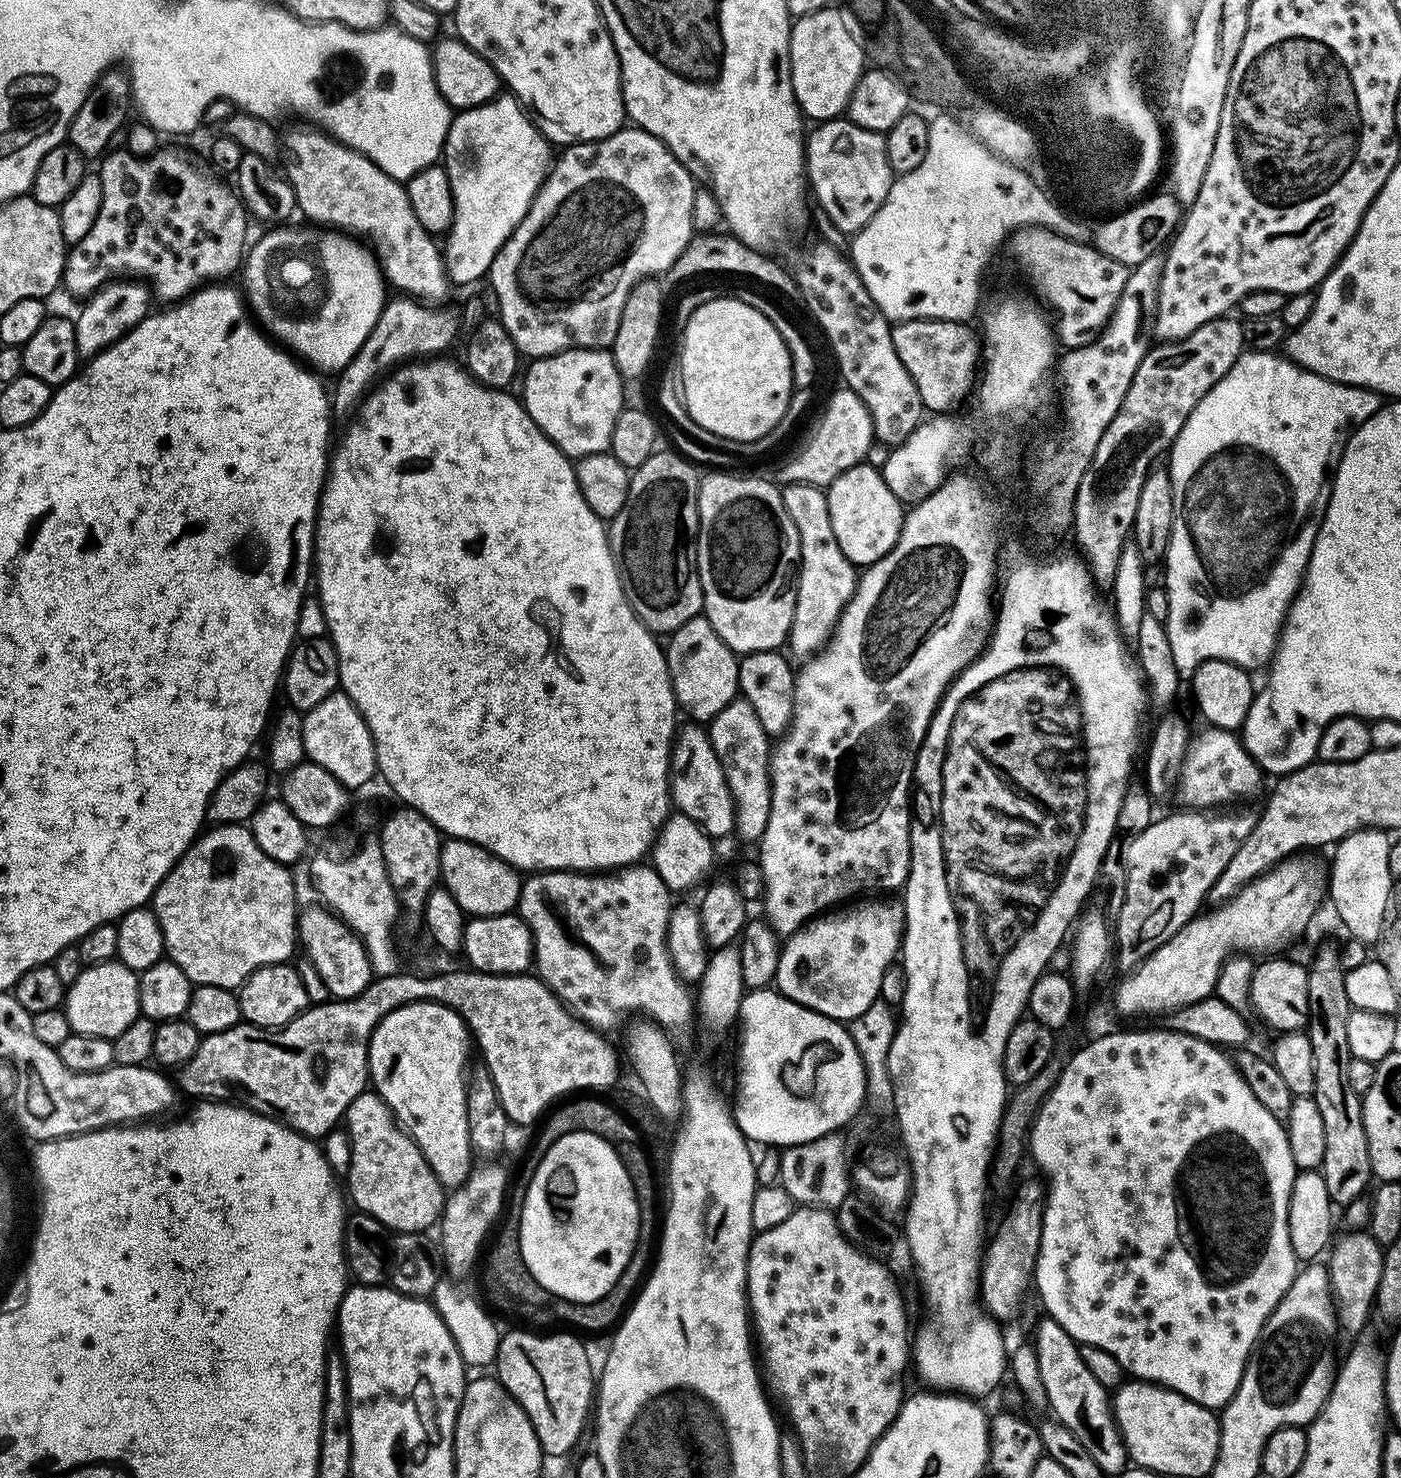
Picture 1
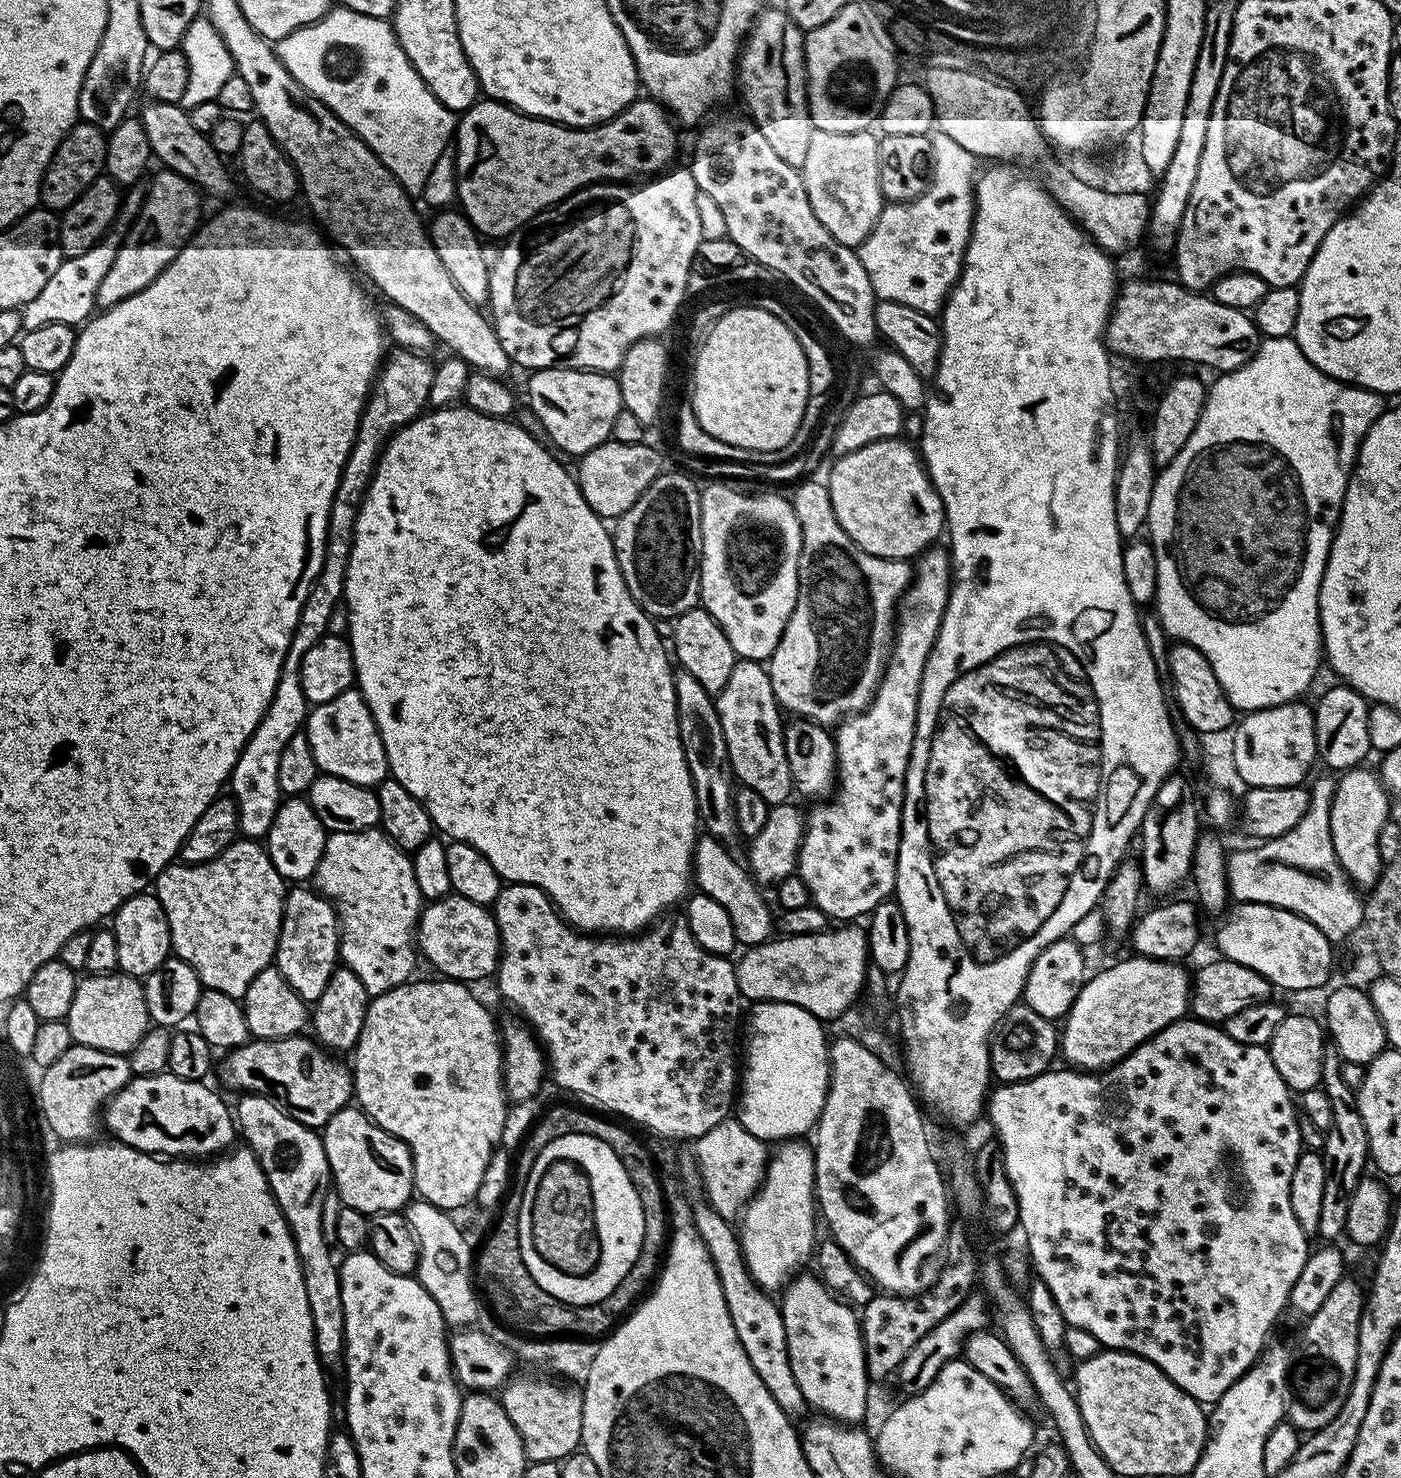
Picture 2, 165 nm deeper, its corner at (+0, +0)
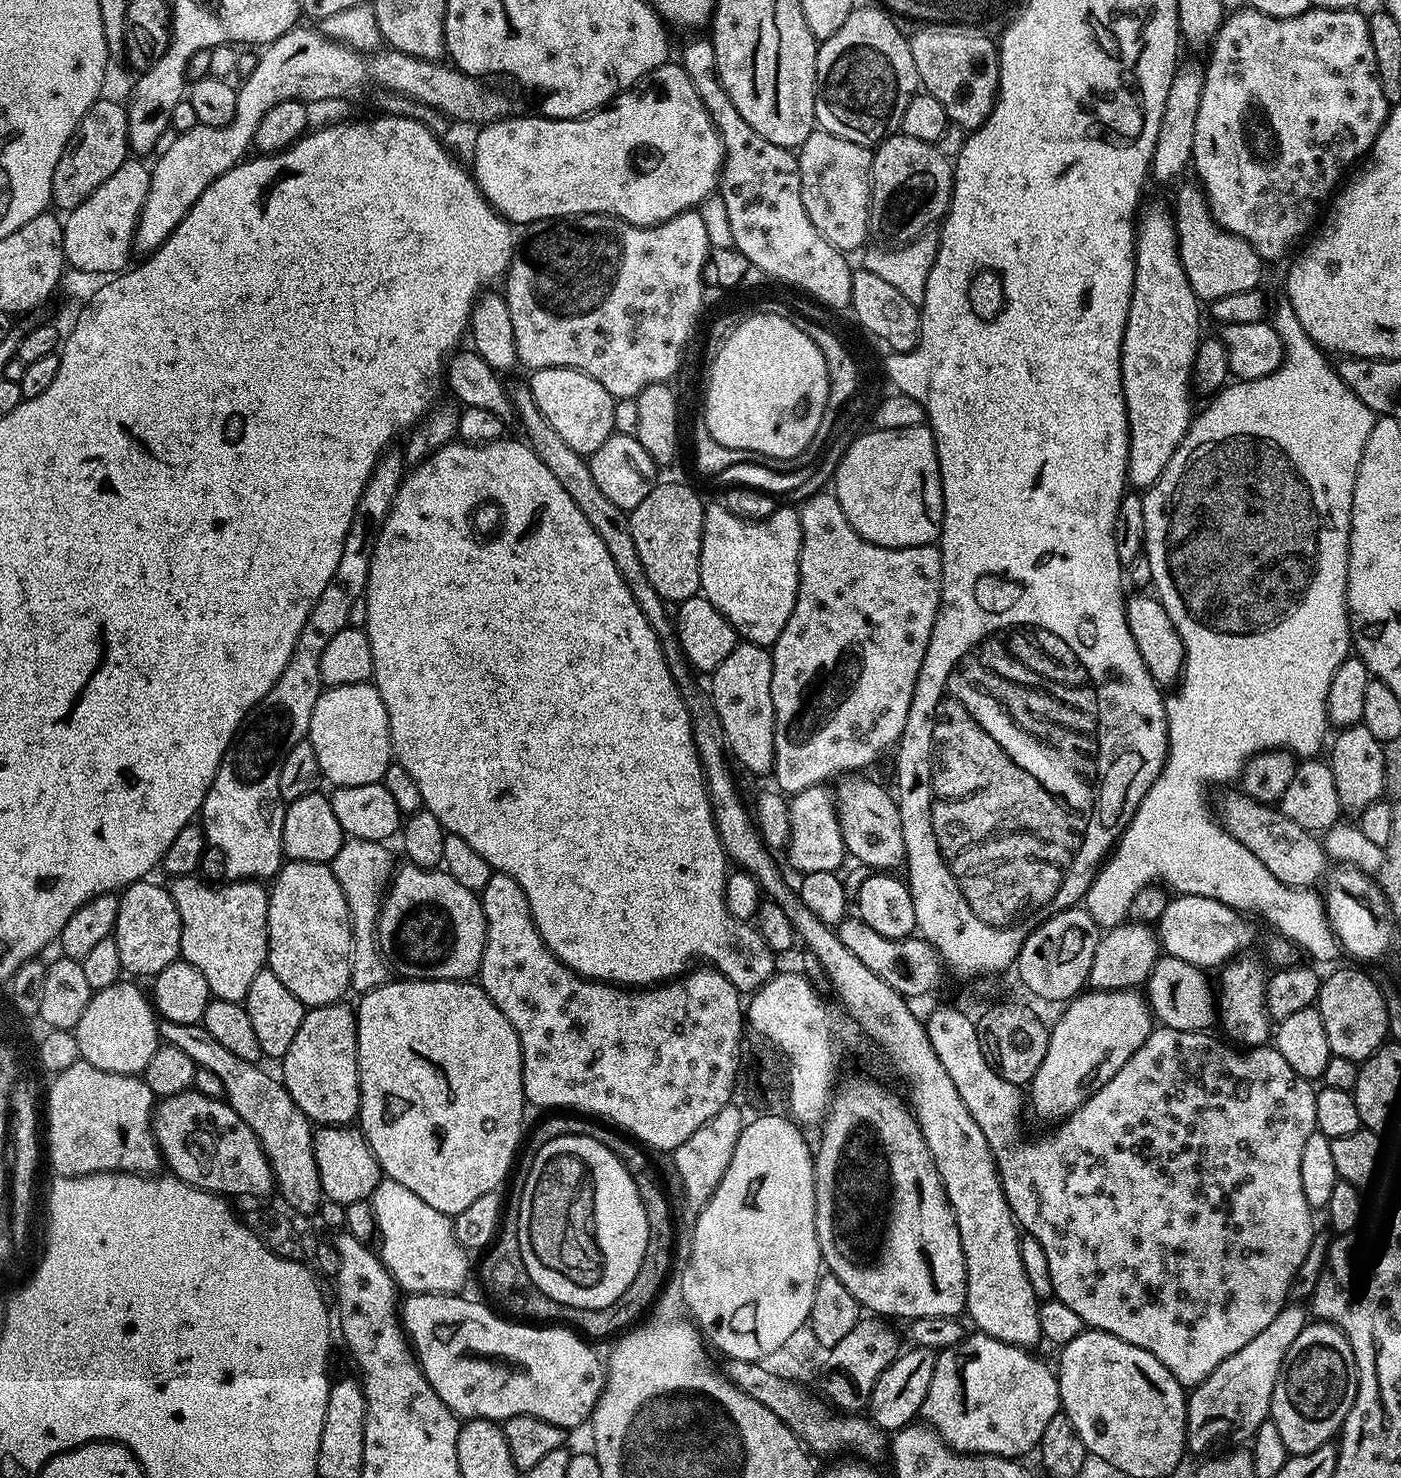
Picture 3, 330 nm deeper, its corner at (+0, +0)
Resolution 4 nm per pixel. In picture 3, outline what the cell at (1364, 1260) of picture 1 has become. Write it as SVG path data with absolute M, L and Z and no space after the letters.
M1327 1322L1305 1324L1302 1334L1298 1334L1290 1350L1286 1350L1286 1358L1274 1382L1270 1409L1270 1418L1274 1426L1278 1426L1278 1434L1282 1434L1282 1442L1286 1442L1289 1453L1293 1456L1301 1456L1310 1450L1318 1450L1318 1446L1329 1443L1344 1427L1344 1419L1350 1414L1355 1397L1356 1359L1344 1331L1337 1328L1335 1324Z

